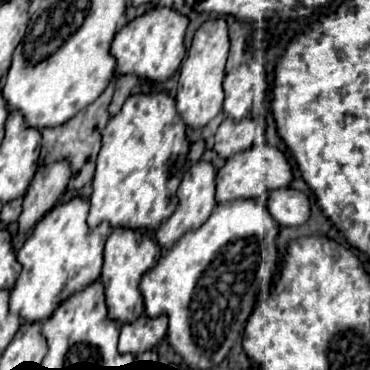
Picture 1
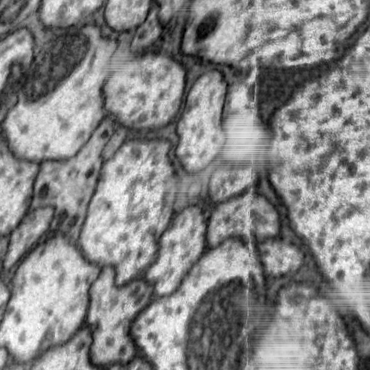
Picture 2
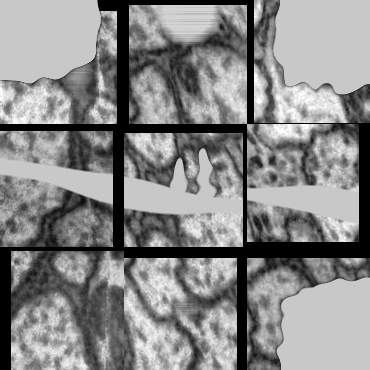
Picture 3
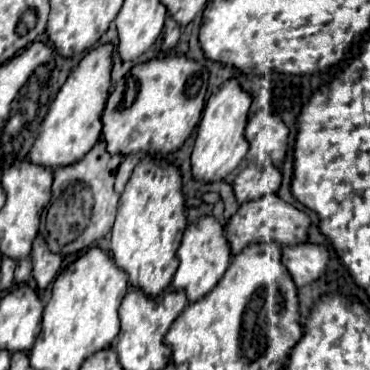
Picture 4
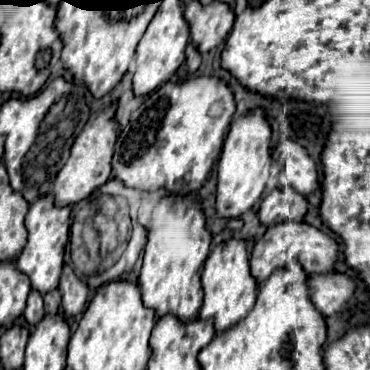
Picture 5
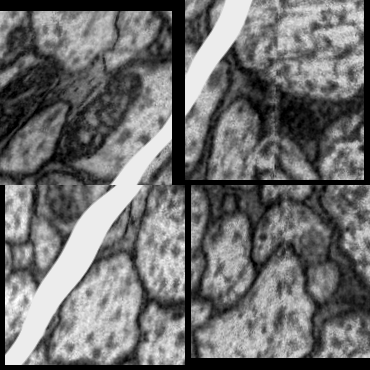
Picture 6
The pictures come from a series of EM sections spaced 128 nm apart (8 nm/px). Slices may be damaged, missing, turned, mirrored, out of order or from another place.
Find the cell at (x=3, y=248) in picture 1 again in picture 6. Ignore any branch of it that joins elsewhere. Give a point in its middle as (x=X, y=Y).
(x=20, y=296)

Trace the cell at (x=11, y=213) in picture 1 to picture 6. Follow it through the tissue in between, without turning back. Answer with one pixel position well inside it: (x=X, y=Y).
(x=23, y=255)

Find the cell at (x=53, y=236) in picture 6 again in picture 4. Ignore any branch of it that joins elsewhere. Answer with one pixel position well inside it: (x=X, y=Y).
(x=46, y=265)

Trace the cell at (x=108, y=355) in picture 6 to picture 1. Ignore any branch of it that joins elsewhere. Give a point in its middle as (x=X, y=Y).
(x=64, y=255)

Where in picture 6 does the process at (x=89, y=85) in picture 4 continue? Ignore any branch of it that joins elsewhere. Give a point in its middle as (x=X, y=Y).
(x=33, y=146)

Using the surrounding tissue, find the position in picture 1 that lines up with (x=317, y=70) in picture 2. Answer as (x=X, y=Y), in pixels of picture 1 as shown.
(x=320, y=31)

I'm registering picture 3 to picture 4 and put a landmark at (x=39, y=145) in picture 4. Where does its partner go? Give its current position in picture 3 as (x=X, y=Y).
(x=320, y=128)

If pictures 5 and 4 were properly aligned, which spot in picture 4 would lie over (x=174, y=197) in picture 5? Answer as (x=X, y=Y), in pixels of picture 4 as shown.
(x=153, y=179)

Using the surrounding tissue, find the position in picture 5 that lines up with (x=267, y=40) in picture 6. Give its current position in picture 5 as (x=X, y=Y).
(x=270, y=65)

